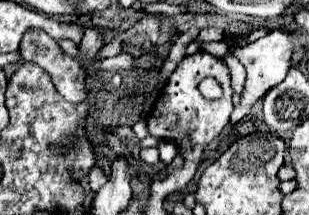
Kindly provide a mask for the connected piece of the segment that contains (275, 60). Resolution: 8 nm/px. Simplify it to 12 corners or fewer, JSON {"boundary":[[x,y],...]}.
{"boundary":[[280,30],[234,50],[246,68],[230,124],[250,112],[290,70],[292,44]]}

